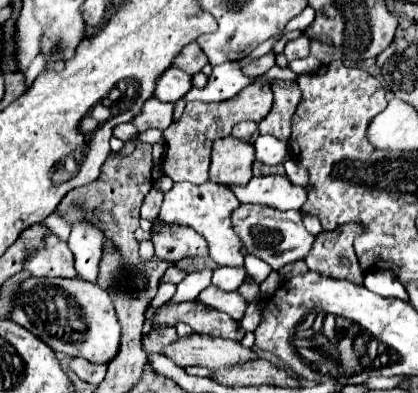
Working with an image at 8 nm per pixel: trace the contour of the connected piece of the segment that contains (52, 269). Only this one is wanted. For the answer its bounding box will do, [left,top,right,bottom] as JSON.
[26,234,76,278]

